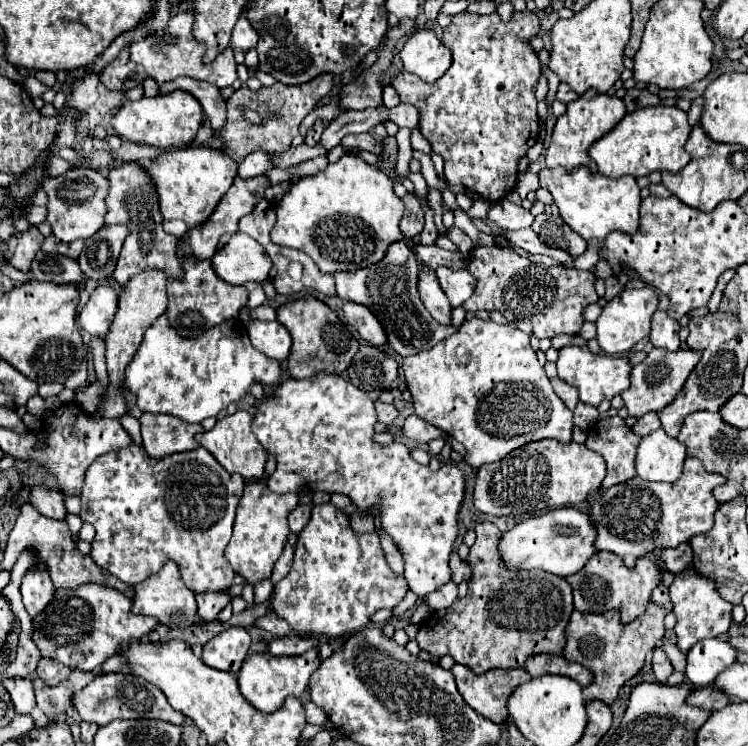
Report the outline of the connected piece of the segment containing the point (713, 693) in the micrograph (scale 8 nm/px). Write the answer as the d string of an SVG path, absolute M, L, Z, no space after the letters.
M708 685L704 689L696 689L694 695L688 699L688 703L690 705L698 705L698 707L706 707L710 711L716 711L716 709L722 709L722 707L730 705L730 699L716 685Z

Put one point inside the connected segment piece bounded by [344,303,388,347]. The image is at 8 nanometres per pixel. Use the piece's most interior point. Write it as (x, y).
(370, 330)

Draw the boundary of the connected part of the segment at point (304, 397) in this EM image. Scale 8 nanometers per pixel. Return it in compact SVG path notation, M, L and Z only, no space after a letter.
M322 373L310 379L282 381L274 391L274 397L264 399L258 407L252 431L262 447L276 455L276 471L268 477L268 487L274 493L320 489L348 495L358 505L360 513L378 509L382 527L404 553L404 577L410 585L410 591L414 591L418 597L426 597L452 579L448 555L458 533L458 509L464 499L464 473L450 461L442 463L442 467L434 473L428 467L416 463L404 443L374 443L374 423L374 401L364 391L342 377Z

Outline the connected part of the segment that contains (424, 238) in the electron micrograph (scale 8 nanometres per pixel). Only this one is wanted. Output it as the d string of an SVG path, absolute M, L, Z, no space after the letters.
M424 205L424 213L426 213L426 227L424 227L424 233L418 237L420 245L434 245L436 239L438 239L438 231L436 231L436 225L434 225L434 211Z

